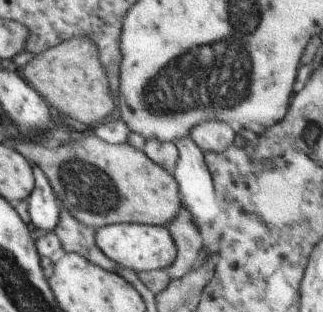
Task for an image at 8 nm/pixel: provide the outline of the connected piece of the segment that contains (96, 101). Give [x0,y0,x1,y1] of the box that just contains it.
[20,36,114,130]

